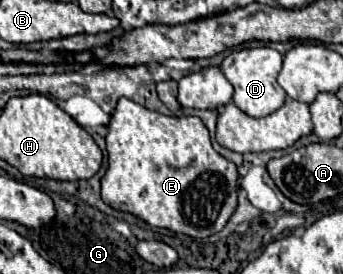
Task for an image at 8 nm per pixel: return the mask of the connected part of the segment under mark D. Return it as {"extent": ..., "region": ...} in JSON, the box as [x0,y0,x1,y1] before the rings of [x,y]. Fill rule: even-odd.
{"extent":[221,46,287,118],"region":[[[257,46],[257,48],[235,48],[221,64],[221,70],[225,74],[225,78],[233,84],[235,94],[233,94],[233,102],[249,116],[253,118],[263,118],[269,116],[271,112],[275,112],[277,108],[281,108],[281,104],[285,102],[287,94],[285,90],[277,84],[277,74],[281,70],[281,60],[283,56],[269,48],[269,46]]]}

